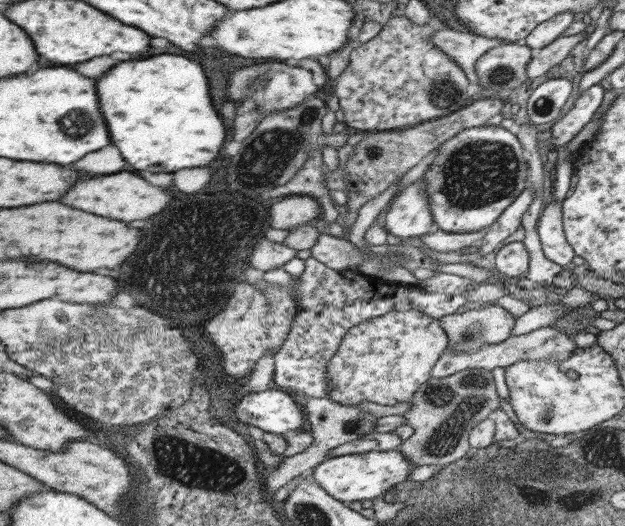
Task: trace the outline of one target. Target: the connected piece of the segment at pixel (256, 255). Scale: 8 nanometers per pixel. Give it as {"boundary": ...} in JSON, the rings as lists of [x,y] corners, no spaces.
{"boundary":[[[258,239],[249,257],[250,267],[268,271],[275,267],[282,267],[296,255],[296,250],[286,247],[284,244],[271,243],[264,239]]]}

